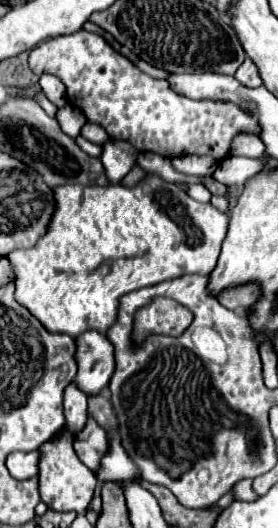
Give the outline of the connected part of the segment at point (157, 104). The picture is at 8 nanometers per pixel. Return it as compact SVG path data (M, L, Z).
M77 31L71 35L61 35L47 39L39 43L29 53L29 69L41 77L41 75L55 75L63 81L67 87L67 99L69 103L75 103L89 123L97 123L105 127L109 137L117 141L131 143L137 151L151 151L161 157L183 157L183 155L207 155L215 161L223 161L229 157L231 143L237 135L249 133L249 135L261 135L261 125L257 117L237 103L231 101L211 101L211 99L189 99L185 95L179 95L171 89L171 85L165 79L155 79L143 73L139 67L135 67L127 57L117 53L105 39L101 39L95 33L89 31Z

